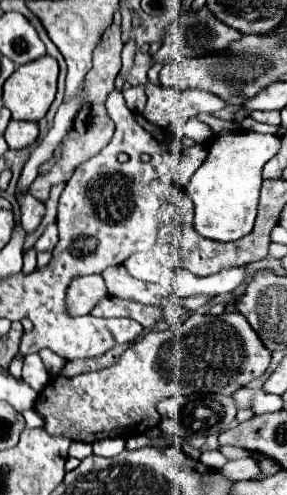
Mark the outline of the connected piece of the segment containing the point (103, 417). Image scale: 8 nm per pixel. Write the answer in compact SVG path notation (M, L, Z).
M233 311L233 313L223 313L219 317L193 313L187 319L187 323L183 323L175 333L149 331L145 339L141 339L131 349L127 349L115 365L105 367L103 371L83 373L75 377L61 375L51 379L37 397L37 413L43 417L45 421L43 429L49 435L63 435L71 441L83 441L83 443L93 443L105 437L129 439L129 437L145 435L159 425L159 413L155 407L161 399L167 399L183 391L221 393L229 397L233 391L247 385L251 379L263 375L265 369L269 367L269 361L271 361L271 351L263 347L259 335L255 335L255 331L249 327L247 319L241 313Z

